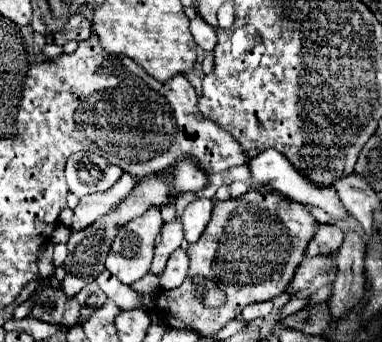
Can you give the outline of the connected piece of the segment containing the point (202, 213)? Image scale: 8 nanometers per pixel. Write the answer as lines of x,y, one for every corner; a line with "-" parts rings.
197,197
193,203
187,205
187,209
185,209
183,217
181,217
181,223
183,223
185,239
189,243
199,241
203,229
207,227
207,223
211,219
211,207
213,207
213,201
201,199
201,197

